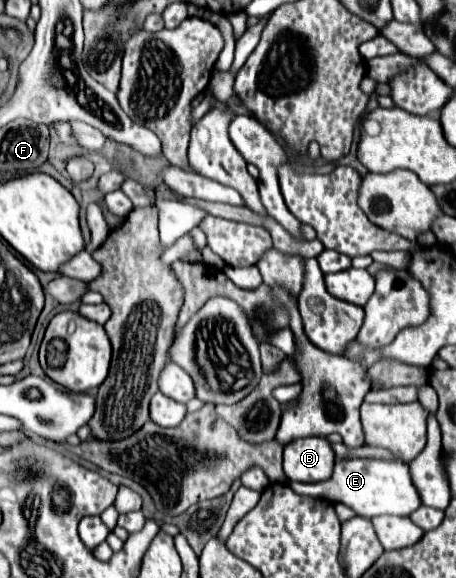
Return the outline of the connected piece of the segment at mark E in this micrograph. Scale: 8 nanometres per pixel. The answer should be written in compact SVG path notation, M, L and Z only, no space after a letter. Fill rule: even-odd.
M345 458L335 462L333 476L325 482L303 484L303 482L289 482L289 486L301 496L323 498L329 502L341 502L349 506L357 516L373 518L381 514L393 516L409 516L421 506L421 498L411 482L409 466L405 462L391 462L391 460L363 460L363 458Z

